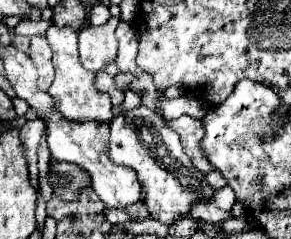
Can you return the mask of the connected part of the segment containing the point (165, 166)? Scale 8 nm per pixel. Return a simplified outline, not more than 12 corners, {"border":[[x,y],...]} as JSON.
{"border":[[140,105],[110,123],[162,223],[212,195],[164,119]]}

